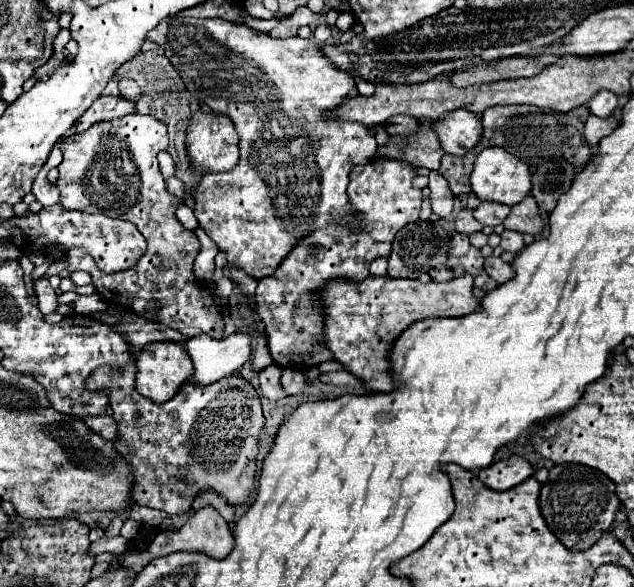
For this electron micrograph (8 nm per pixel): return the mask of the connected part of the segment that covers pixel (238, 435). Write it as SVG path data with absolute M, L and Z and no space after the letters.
M134 358L128 368L112 370L102 366L88 380L88 388L106 388L110 392L112 418L118 422L118 436L112 440L118 456L122 456L134 470L132 500L138 506L158 508L168 514L182 514L190 510L194 496L202 488L214 488L224 494L230 504L246 502L250 490L254 488L256 476L256 456L258 456L258 436L264 426L264 416L260 408L260 398L252 384L242 376L226 376L210 386L196 386L186 382L172 400L156 404L134 388Z

